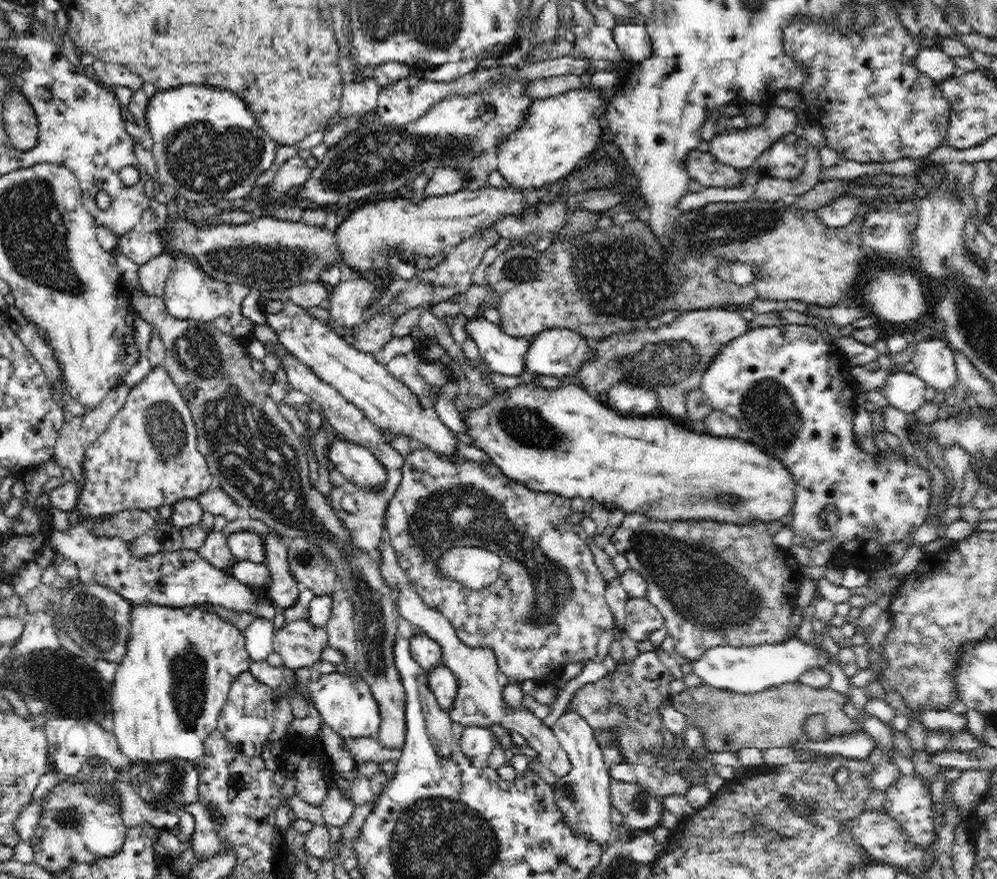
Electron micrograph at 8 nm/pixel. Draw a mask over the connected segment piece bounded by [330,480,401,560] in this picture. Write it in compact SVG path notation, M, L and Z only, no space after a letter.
M348 480L340 487L332 486L330 490L332 509L336 511L336 515L342 520L344 527L348 529L352 544L355 544L362 551L368 551L370 556L376 560L379 559L378 548L380 544L382 542L390 544L390 535L384 525L384 512L388 508L388 500L396 492L396 486L400 484L400 480L388 480L388 492L384 492L384 496L381 496L381 492L360 488Z

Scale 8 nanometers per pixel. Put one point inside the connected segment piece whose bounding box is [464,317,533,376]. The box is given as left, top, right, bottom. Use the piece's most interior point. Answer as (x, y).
(505, 354)

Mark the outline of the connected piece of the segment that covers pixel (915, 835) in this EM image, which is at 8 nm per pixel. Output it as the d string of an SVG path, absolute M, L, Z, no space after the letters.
M900 775L899 779L883 790L885 792L884 804L879 808L880 813L894 819L900 825L901 830L907 834L907 840L923 850L934 842L934 818L932 818L932 794L930 794L930 782L923 780L920 775Z

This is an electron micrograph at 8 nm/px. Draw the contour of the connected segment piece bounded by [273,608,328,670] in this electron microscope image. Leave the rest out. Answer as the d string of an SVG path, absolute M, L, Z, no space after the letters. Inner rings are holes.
M308 609L300 612L302 618L298 622L287 623L281 628L284 634L302 634L302 636L280 636L273 638L273 650L278 652L284 665L296 668L308 668L322 660L322 652L328 648L328 633L326 628L311 624L308 620ZM294 626L294 628L292 628Z

